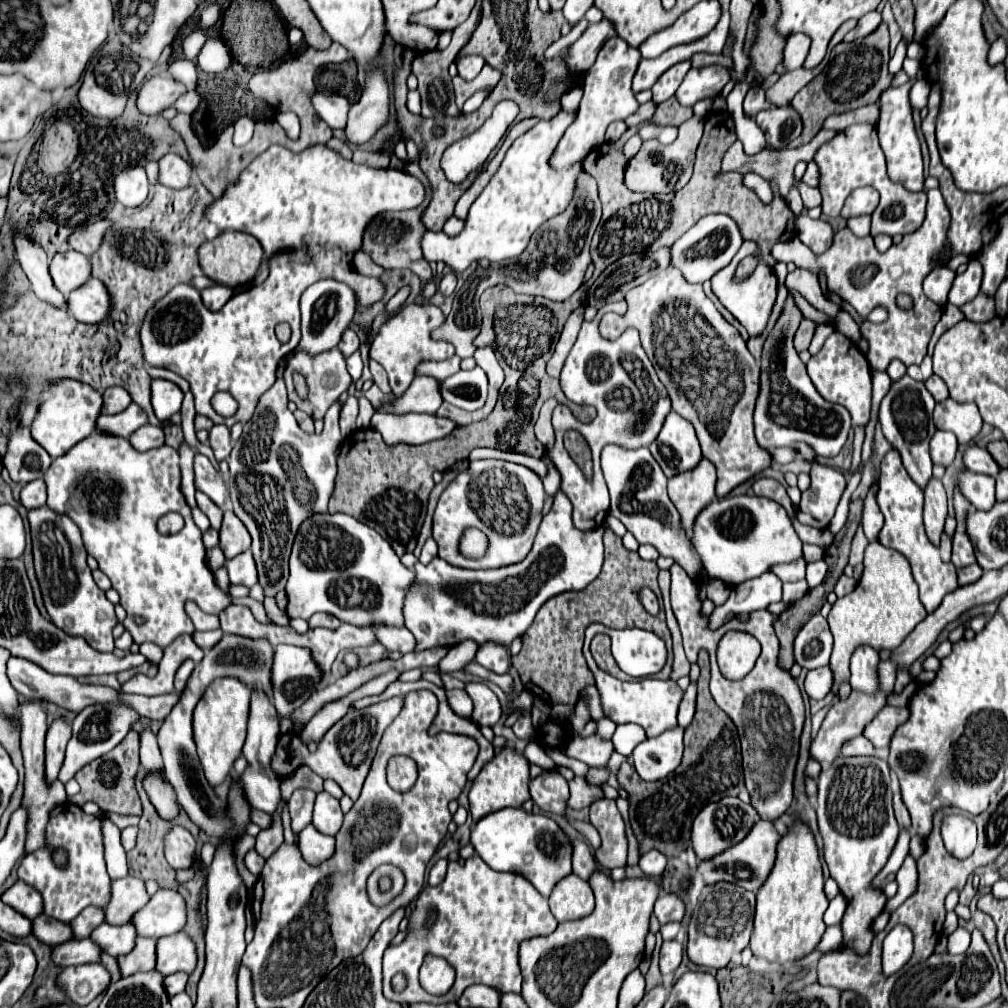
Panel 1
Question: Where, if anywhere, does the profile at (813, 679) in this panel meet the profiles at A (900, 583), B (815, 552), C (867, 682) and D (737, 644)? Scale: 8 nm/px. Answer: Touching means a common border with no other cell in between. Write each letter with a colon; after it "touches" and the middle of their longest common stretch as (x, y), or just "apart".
A: touches (832, 676)
B: apart
C: apart
D: apart

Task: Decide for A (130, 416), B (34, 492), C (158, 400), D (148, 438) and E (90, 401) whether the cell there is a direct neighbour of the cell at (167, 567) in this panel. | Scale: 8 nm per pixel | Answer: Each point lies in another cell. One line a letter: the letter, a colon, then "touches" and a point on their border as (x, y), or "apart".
A: touches (112, 433)
B: touches (46, 491)
C: apart
D: touches (144, 450)
E: touches (74, 444)

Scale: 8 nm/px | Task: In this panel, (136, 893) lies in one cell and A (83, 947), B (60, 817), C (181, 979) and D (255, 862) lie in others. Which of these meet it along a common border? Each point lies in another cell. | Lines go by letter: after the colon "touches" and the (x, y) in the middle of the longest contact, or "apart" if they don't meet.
A: apart
B: touches (110, 894)
C: apart
D: apart

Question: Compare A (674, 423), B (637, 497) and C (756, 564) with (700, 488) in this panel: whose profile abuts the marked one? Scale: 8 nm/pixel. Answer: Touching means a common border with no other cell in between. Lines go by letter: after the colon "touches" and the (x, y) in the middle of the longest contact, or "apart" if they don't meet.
A: touches (685, 471)
B: touches (676, 507)
C: touches (700, 512)

